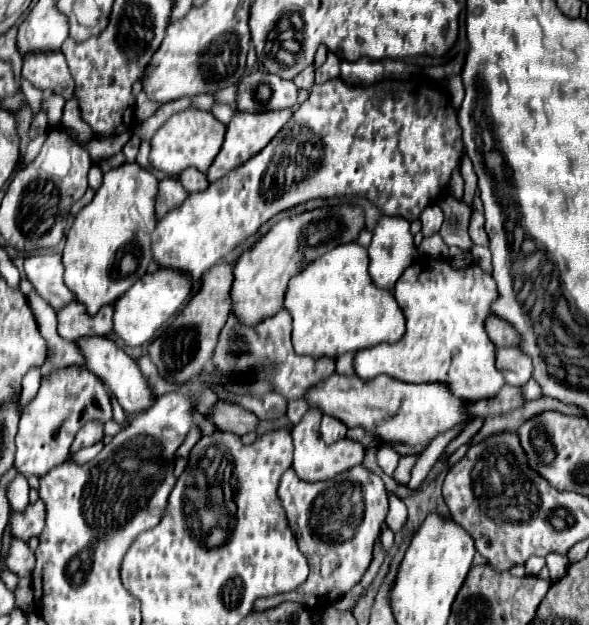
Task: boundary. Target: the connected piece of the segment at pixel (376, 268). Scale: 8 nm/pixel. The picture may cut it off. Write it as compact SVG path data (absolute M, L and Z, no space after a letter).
M383 216L373 230L369 246L369 276L383 290L393 290L403 270L417 258L417 248L403 218Z

